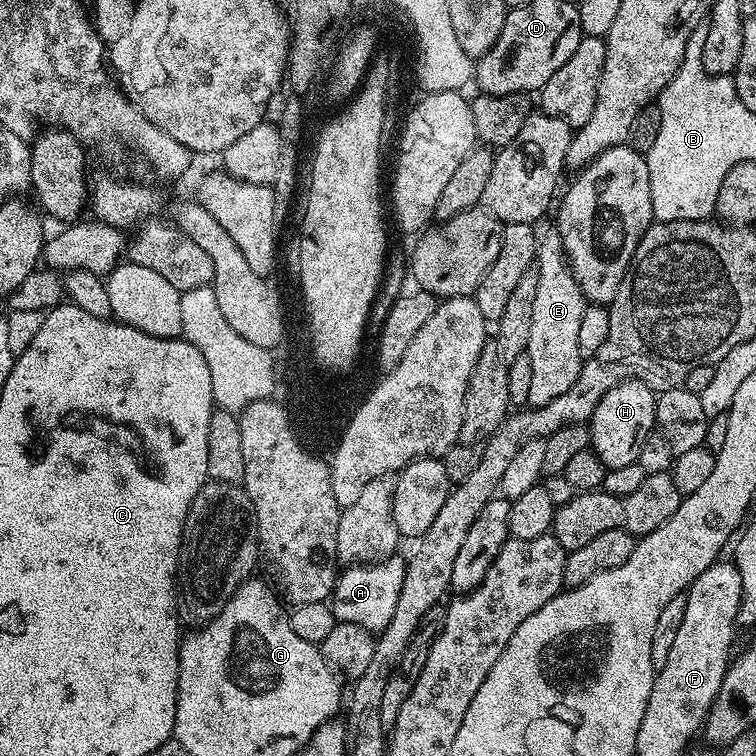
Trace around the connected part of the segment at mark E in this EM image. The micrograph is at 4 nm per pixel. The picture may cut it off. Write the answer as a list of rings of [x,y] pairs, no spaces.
[[[549,230],[539,237],[536,245],[536,263],[538,270],[538,290],[534,293],[534,314],[530,314],[530,342],[526,355],[530,358],[530,370],[534,373],[534,379],[530,381],[530,398],[527,407],[537,408],[546,406],[546,402],[554,402],[561,394],[566,394],[574,382],[578,382],[580,367],[585,362],[585,357],[578,354],[578,325],[582,322],[582,310],[586,301],[578,282],[574,278],[568,261],[564,255],[564,243],[559,232]]]

